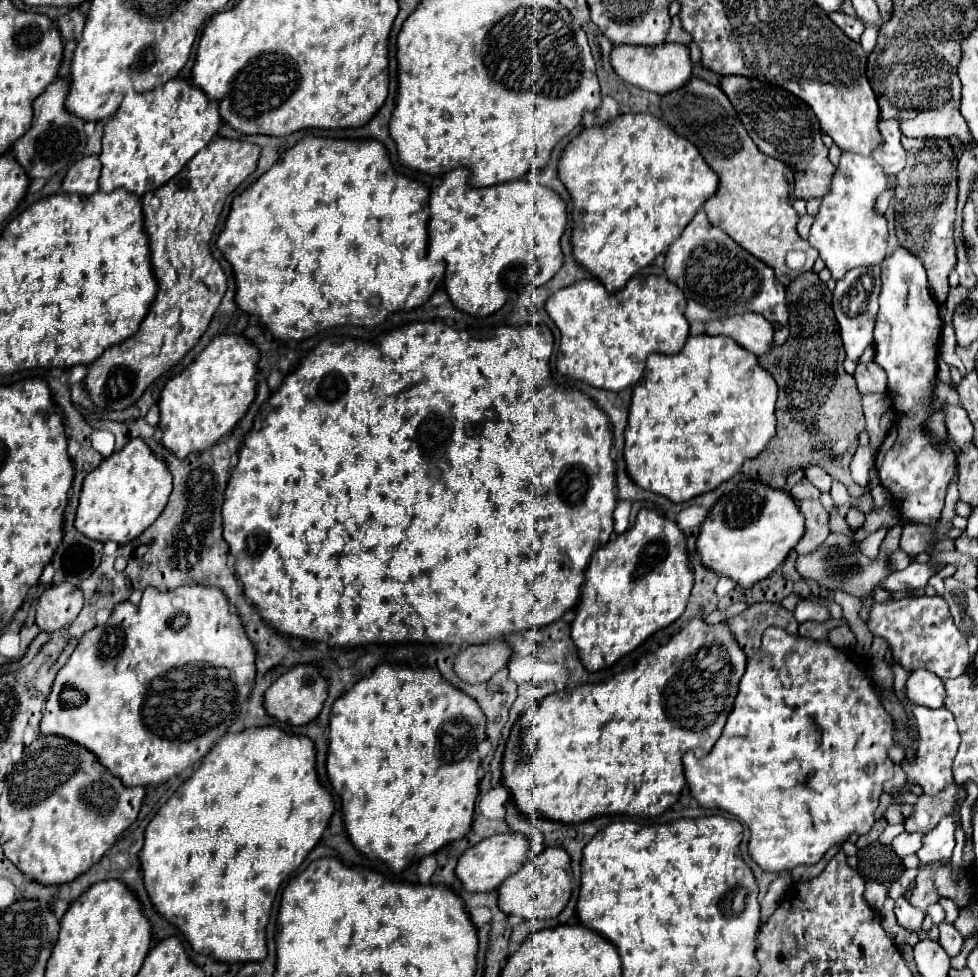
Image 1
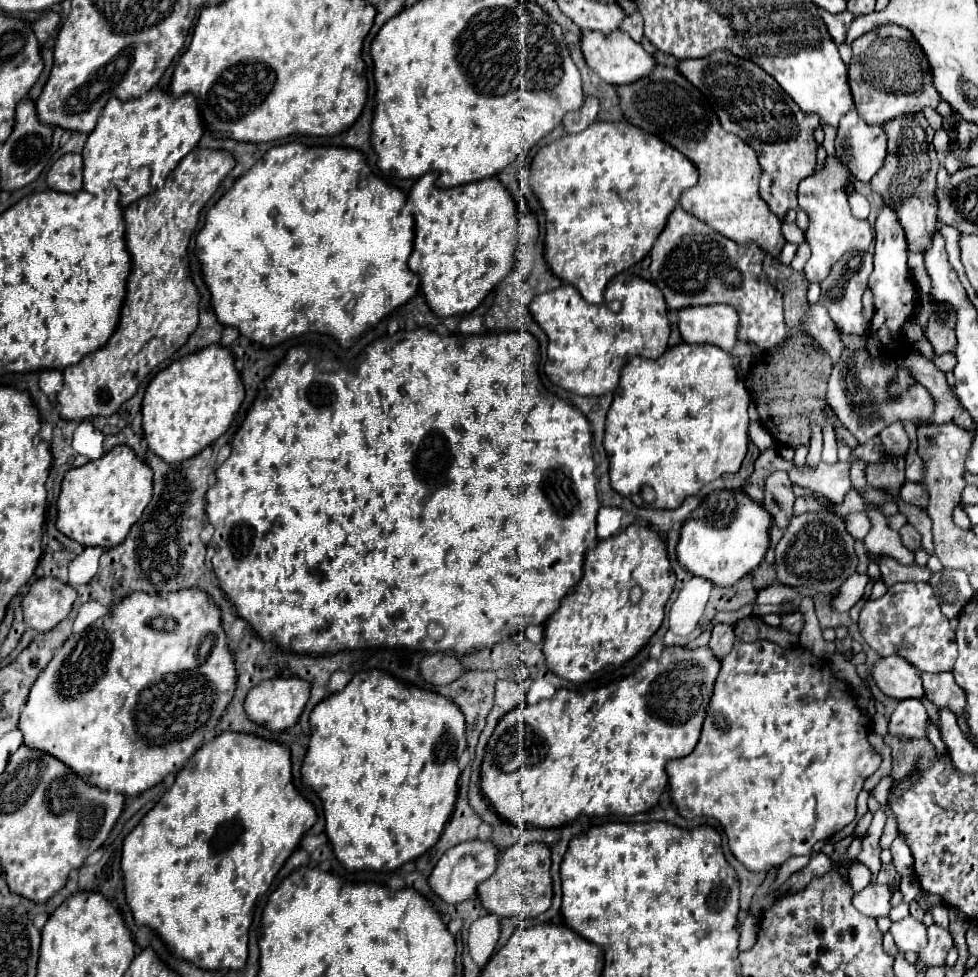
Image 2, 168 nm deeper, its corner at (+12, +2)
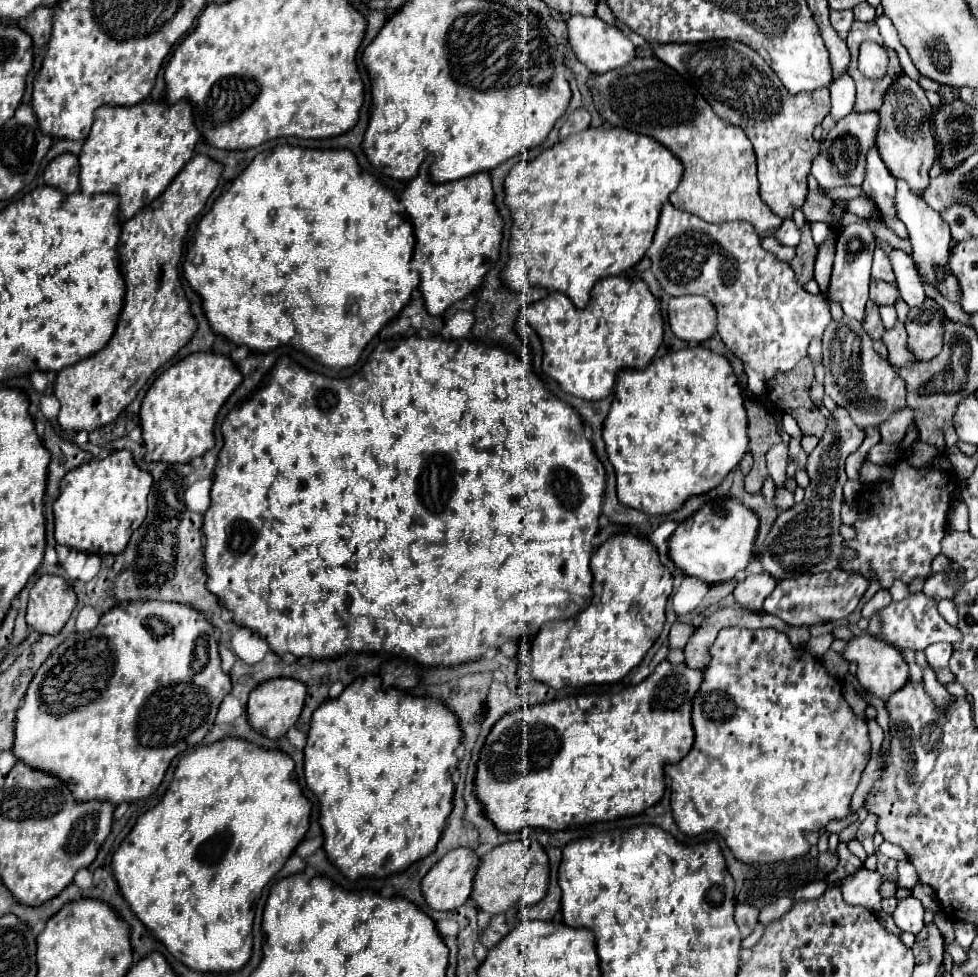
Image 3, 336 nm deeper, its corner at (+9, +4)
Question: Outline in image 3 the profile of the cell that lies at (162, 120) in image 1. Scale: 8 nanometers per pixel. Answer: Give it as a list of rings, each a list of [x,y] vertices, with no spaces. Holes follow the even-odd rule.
[[[143,101],[133,107],[103,105],[95,111],[95,123],[79,153],[79,191],[83,195],[119,195],[119,219],[129,221],[169,187],[175,175],[193,157],[197,141],[199,133],[189,101],[175,105]]]

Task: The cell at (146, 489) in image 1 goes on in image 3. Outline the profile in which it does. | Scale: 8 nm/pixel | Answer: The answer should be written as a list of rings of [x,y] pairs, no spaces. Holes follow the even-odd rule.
[[[113,451],[105,459],[93,459],[83,467],[69,471],[61,481],[61,493],[53,503],[55,541],[83,553],[121,553],[147,515],[151,485],[153,477],[135,465],[131,451]]]

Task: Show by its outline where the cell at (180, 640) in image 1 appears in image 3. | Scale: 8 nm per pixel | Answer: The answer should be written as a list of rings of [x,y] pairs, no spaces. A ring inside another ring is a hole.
[[[131,601],[127,607],[113,607],[101,617],[99,625],[93,631],[87,631],[83,635],[75,633],[73,637],[65,639],[39,667],[23,697],[23,705],[17,709],[15,715],[15,743],[11,749],[13,755],[17,757],[17,761],[23,761],[25,765],[61,779],[65,785],[69,785],[69,789],[73,791],[73,799],[77,801],[97,799],[119,805],[125,801],[137,801],[149,797],[161,785],[171,759],[187,749],[193,749],[203,741],[203,737],[207,735],[207,731],[215,721],[219,703],[231,691],[231,679],[221,669],[217,647],[219,643],[215,637],[215,627],[205,619],[203,613],[199,613],[193,607],[181,603],[167,603],[167,601]]]

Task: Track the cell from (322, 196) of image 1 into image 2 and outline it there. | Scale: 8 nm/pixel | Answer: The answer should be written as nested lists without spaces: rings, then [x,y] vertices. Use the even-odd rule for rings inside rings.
[[[300,141],[284,143],[278,147],[272,147],[248,173],[244,173],[230,191],[222,195],[222,199],[208,211],[206,223],[202,231],[196,235],[196,255],[202,263],[204,281],[210,287],[212,293],[212,307],[216,311],[216,317],[222,325],[230,325],[240,329],[244,337],[250,341],[258,341],[266,347],[284,343],[290,337],[316,331],[316,333],[328,333],[340,341],[342,347],[350,347],[358,335],[362,335],[368,327],[376,325],[382,317],[388,317],[398,307],[402,307],[410,297],[418,293],[420,279],[408,269],[408,257],[412,253],[412,241],[414,241],[414,219],[412,211],[406,209],[408,199],[404,191],[400,191],[394,185],[388,185],[384,179],[374,175],[370,165],[366,163],[366,157],[362,151],[352,147],[308,147]],[[356,299],[356,305],[352,311],[348,311],[348,303]]]

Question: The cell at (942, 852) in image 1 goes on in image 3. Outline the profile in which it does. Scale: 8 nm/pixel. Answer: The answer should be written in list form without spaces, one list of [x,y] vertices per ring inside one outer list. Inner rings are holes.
[[[887,841],[881,843],[881,847],[879,847],[878,851],[891,859],[895,859],[895,861],[903,861],[903,859],[905,859],[903,849],[899,849],[897,845],[893,845]]]

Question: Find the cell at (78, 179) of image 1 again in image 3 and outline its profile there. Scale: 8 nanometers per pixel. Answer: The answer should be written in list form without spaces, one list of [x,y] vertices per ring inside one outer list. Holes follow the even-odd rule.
[[[63,153],[63,155],[55,157],[47,165],[43,179],[47,185],[59,189],[65,195],[77,193],[79,191],[79,161],[77,161],[77,157],[71,153]]]

